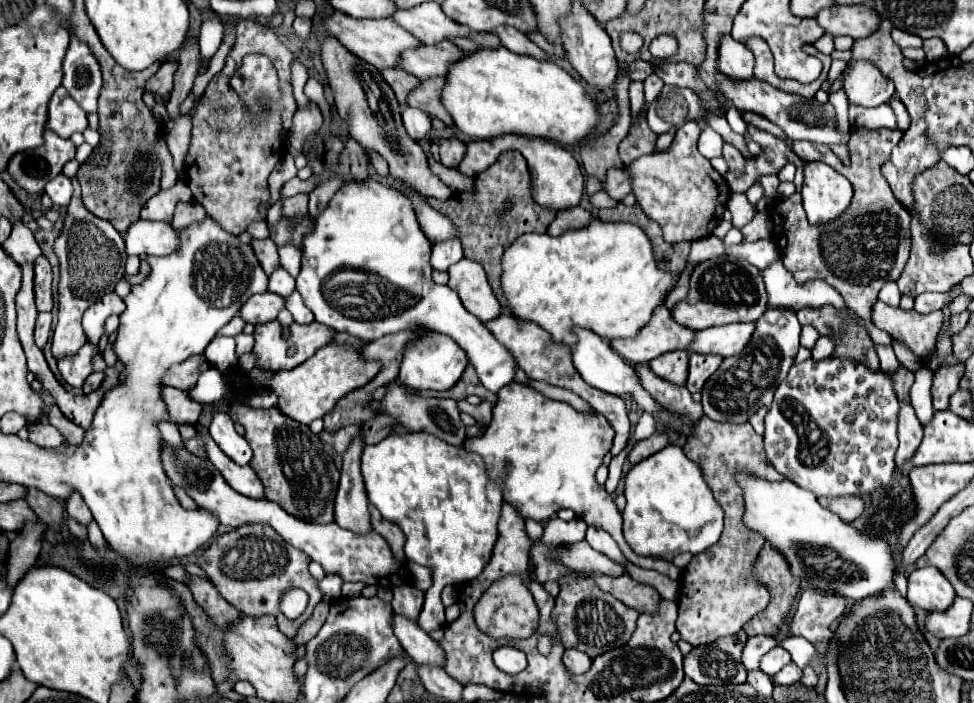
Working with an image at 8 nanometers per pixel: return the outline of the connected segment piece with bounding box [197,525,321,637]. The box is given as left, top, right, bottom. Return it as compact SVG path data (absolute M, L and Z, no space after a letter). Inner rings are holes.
M241 525L239 529L217 537L209 549L197 557L197 565L207 573L209 581L225 601L243 609L247 615L275 615L279 631L287 637L297 633L299 625L311 617L313 607L321 601L317 579L313 579L307 569L309 561L311 559L303 551L287 545L273 529L267 529L267 525ZM289 587L301 587L309 595L309 605L297 619L287 619L279 611L279 597Z

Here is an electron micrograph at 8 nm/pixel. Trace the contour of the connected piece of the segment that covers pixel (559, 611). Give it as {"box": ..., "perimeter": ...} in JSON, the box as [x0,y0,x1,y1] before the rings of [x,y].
{"box":[555,575,639,659],"perimeter":[[[561,575],[557,579],[559,583],[559,595],[555,599],[555,623],[561,631],[561,639],[565,647],[575,647],[583,653],[587,653],[591,659],[597,655],[603,655],[605,651],[611,651],[615,647],[627,645],[631,635],[637,627],[639,611],[623,605],[617,601],[611,593],[601,591],[591,577],[571,577]]]}

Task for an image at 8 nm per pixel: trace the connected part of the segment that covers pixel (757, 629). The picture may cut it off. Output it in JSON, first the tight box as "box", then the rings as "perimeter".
{"box":[743,543,801,635],"perimeter":[[[769,543],[763,545],[759,561],[755,565],[755,575],[771,593],[771,601],[759,617],[753,617],[743,629],[747,635],[775,635],[779,623],[791,611],[791,603],[801,587],[801,579],[791,573],[787,559],[773,549]]]}

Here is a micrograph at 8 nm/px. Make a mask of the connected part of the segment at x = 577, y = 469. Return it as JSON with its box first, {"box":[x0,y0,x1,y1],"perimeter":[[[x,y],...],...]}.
{"box":[463,383,681,579],"perimeter":[[[509,383],[497,393],[497,403],[485,435],[467,439],[463,447],[483,457],[491,479],[505,479],[505,501],[515,505],[525,519],[545,521],[563,507],[573,509],[577,517],[589,525],[603,527],[617,541],[627,561],[645,569],[655,569],[671,579],[681,577],[681,569],[673,563],[647,559],[631,551],[623,539],[623,517],[617,505],[613,505],[613,499],[595,481],[595,471],[611,449],[611,423],[605,415],[583,413],[569,403],[547,399],[527,385]]]}

